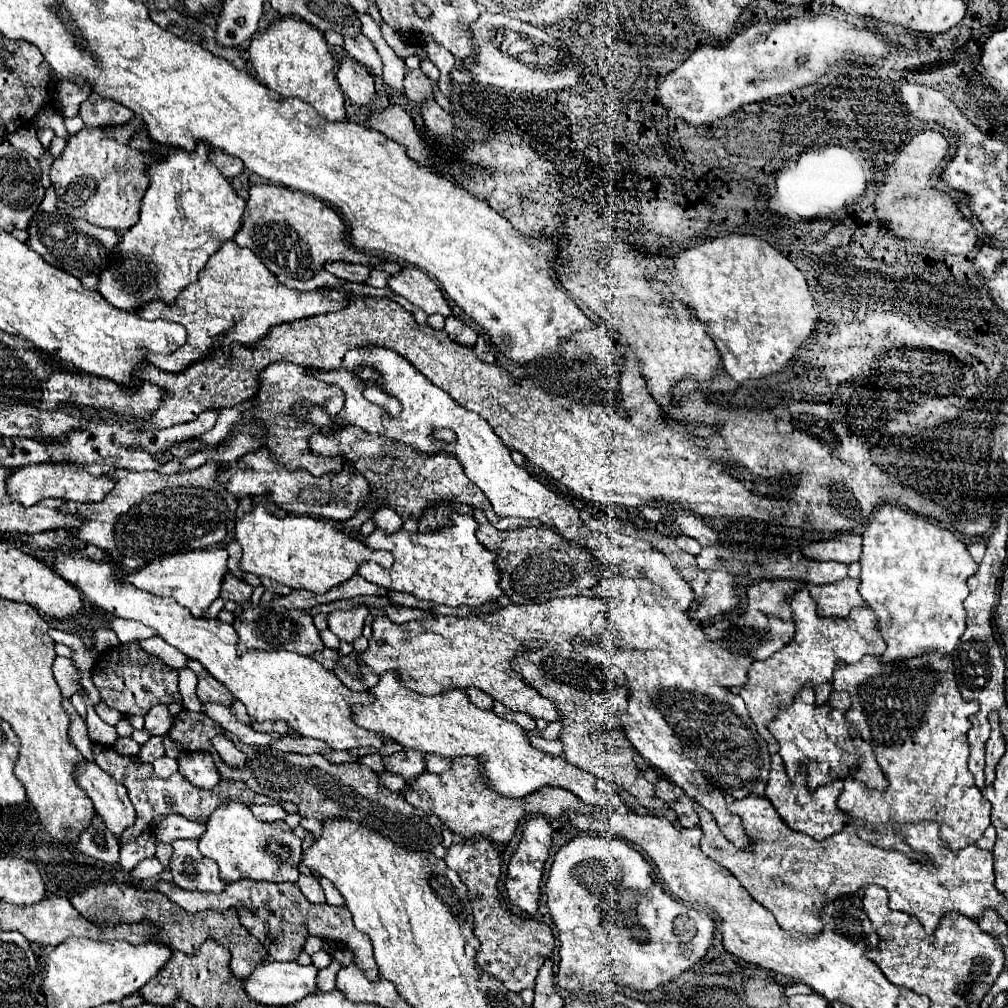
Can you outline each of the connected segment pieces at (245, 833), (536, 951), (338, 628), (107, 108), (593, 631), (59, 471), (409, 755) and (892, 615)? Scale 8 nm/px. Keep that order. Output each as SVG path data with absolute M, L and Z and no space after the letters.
M230 802L214 810L206 822L206 832L198 840L200 854L212 858L220 866L220 880L224 882L236 882L240 878L256 882L296 882L300 876L298 862L302 860L300 846L302 840L296 838L284 822L260 822L248 806L238 802Z
M476 838L468 842L454 844L446 850L444 862L448 868L456 870L462 882L468 886L468 898L474 908L474 920L476 928L474 934L480 940L480 952L476 956L478 966L492 974L494 978L502 980L504 986L512 992L520 992L524 988L534 988L534 980L538 976L540 966L544 960L550 958L554 948L554 936L552 930L536 922L532 918L522 918L512 912L508 912L502 904L500 892L496 888L496 882L500 878L500 852L492 846L488 838Z
M360 606L356 610L338 610L328 614L328 628L344 642L354 642L362 636L364 620L368 616L368 608Z
M90 94L88 100L80 106L80 118L84 120L86 126L94 126L94 128L104 128L104 126L116 126L116 124L124 124L128 120L132 120L136 114L116 102L108 102L102 100L102 96L98 94Z
M570 596L570 598L556 598L542 604L508 604L502 606L490 614L470 614L470 616L430 616L426 620L414 620L406 624L394 624L386 616L376 616L372 622L374 634L370 638L370 646L364 652L352 652L348 656L338 658L338 664L334 666L334 674L342 680L342 684L352 692L364 692L372 690L380 676L384 672L396 672L402 680L402 684L410 690L416 690L418 694L440 694L444 690L452 688L478 688L486 694L490 694L494 700L502 702L514 712L526 712L532 718L544 718L548 722L558 720L562 714L558 708L542 698L536 690L528 688L528 684L522 680L520 674L516 674L510 668L510 662L514 656L522 652L524 640L548 640L550 646L558 644L572 644L572 640L596 640L596 636L602 636L608 630L606 624L606 600L592 598L592 596Z
M34 464L34 466L16 470L14 474L10 474L10 480L8 480L10 496L24 506L34 506L42 498L60 498L60 500L72 500L72 502L98 502L98 500L104 500L110 488L114 488L114 482L108 476L96 478L74 464Z
M402 750L392 756L384 756L384 770L410 780L424 772L424 754L418 750Z
M880 506L866 532L862 534L862 556L860 556L860 586L858 592L866 606L876 612L878 630L886 642L886 652L880 656L882 664L898 664L914 656L930 652L950 654L958 644L966 622L964 622L964 600L968 596L966 580L978 570L964 542L958 540L956 532L940 528L924 516L906 512L898 506Z

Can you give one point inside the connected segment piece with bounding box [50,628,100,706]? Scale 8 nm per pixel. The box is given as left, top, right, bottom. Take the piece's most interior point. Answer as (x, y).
(84, 659)

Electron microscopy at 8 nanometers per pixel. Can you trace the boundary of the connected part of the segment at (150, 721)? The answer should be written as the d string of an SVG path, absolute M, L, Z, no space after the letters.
M154 706L146 716L144 716L144 730L150 732L152 736L166 736L172 722L174 722L174 716L170 716L170 710L168 706Z

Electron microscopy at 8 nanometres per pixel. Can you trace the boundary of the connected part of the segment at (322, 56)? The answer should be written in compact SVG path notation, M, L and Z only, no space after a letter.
M286 16L274 22L264 34L256 34L248 52L258 82L262 82L266 88L272 88L282 98L300 98L308 102L320 116L330 122L344 120L344 94L340 90L340 84L336 82L334 58L324 40L324 34L318 32L314 26L300 18Z

